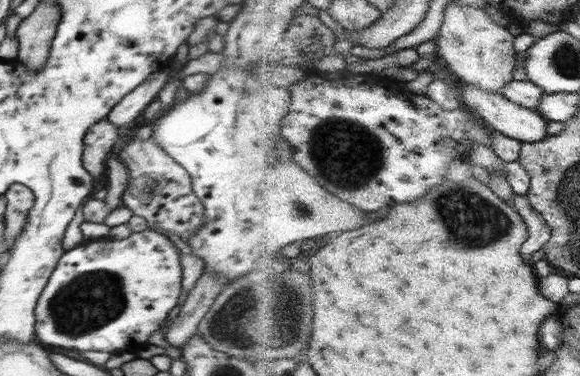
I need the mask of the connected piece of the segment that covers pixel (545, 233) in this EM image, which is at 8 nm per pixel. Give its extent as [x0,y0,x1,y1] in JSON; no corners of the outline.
[515,195,554,265]

